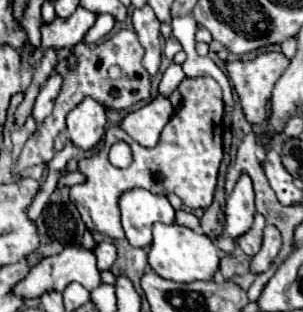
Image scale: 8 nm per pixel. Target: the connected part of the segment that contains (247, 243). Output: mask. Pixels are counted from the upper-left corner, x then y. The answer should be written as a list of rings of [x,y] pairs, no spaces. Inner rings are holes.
[[[255,213],[255,221],[253,221],[253,227],[243,233],[239,239],[237,239],[237,245],[243,249],[245,255],[253,257],[259,249],[261,249],[261,239],[263,239],[263,227],[265,227],[265,217],[261,213]]]

